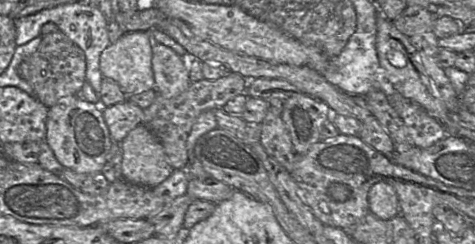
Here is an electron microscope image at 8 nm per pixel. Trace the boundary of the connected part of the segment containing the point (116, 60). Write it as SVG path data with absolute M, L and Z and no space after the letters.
M149 31L129 32L122 35L115 43L110 44L100 56L99 66L103 77L116 82L127 96L155 90L152 68L153 41Z

